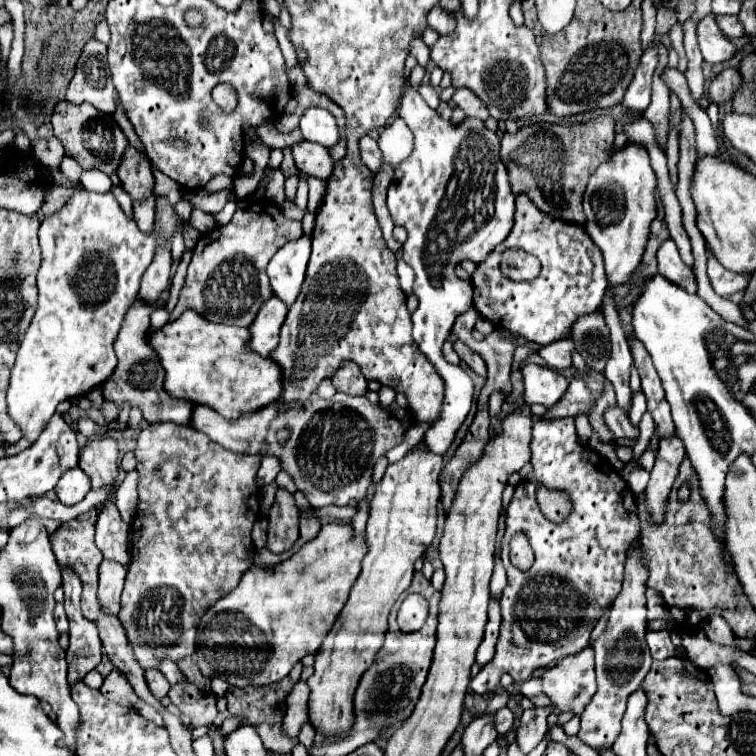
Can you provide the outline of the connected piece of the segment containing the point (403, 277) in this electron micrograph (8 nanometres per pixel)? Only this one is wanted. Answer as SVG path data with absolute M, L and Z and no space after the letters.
M401 259L399 265L397 265L397 271L399 271L399 281L401 281L401 289L411 295L411 287L413 287L413 279L415 279L415 273L413 269Z

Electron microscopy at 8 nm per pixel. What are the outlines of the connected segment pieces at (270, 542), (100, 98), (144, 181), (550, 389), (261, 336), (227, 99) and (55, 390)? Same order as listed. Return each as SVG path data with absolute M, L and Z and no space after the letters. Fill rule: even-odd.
M277 489L277 497L267 513L267 519L269 519L269 529L267 529L265 547L271 553L289 551L299 537L299 511L289 491Z
M89 39L77 61L75 77L67 89L67 101L81 105L91 103L103 113L115 113L117 91L113 89L107 65L107 45Z
M129 145L129 149L125 151L125 157L121 161L121 169L117 171L123 189L131 195L133 201L143 201L153 193L153 173L151 173L151 165L147 161L147 157L143 153L139 153L133 145Z
M523 365L521 367L523 381L525 381L525 403L533 405L539 403L547 409L559 403L559 399L565 395L569 381L557 371L541 365Z
M271 297L269 301L265 301L257 319L249 327L249 331L251 331L251 345L249 347L253 351L257 351L259 355L269 355L277 347L279 329L285 321L287 311L289 311L289 307L279 297Z
M221 83L213 89L213 101L221 107L223 113L231 113L237 107L237 93L229 83Z
M87 189L75 191L69 201L53 215L47 215L39 229L39 241L43 251L43 265L37 275L39 307L29 325L29 331L17 351L17 361L11 371L11 385L7 391L9 415L23 431L23 437L35 441L43 427L53 417L61 401L87 395L93 387L103 385L117 367L117 355L113 343L117 339L121 321L137 297L139 281L149 261L153 261L153 249L157 241L171 241L175 227L183 231L183 221L171 209L167 197L159 197L155 231L151 235L139 233L133 219L127 219L113 193L93 193Z

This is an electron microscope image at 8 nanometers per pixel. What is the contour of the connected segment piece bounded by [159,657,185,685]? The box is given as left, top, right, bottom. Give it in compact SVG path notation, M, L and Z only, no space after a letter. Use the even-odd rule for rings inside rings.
M161 659L161 663L159 663L159 671L171 681L171 685L173 683L177 683L177 681L183 681L185 677L183 677L183 673L179 671L179 667L175 665L175 663L171 663L171 659Z

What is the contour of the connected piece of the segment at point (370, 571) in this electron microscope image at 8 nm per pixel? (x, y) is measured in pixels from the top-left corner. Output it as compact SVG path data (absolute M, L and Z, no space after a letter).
M415 447L401 461L391 463L387 467L385 477L375 487L375 495L371 499L371 511L367 521L367 545L369 551L363 559L363 571L355 581L355 587L349 593L349 599L333 623L333 629L325 637L321 653L315 655L315 673L307 679L309 685L309 719L315 729L321 733L347 733L349 725L353 725L353 689L357 689L357 681L365 667L373 663L375 653L381 649L385 633L387 633L387 617L391 605L397 597L409 587L413 579L413 565L417 557L425 553L435 537L437 527L437 505L441 497L439 489L439 473L443 469L443 457L435 455L427 449Z

